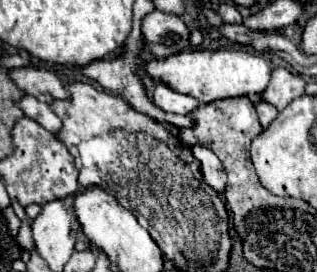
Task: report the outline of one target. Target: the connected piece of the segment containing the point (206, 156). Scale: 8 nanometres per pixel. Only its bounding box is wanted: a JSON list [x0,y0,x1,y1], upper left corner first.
[191,147,227,193]

